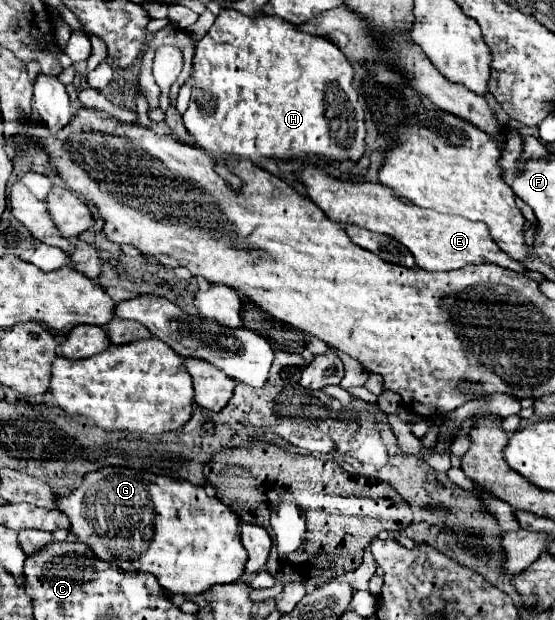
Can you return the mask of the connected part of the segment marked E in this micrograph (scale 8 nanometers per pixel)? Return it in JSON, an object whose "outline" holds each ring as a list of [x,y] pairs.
{"outline":[[[307,164],[297,170],[297,180],[305,186],[309,198],[331,220],[341,224],[359,224],[371,232],[393,236],[403,246],[407,246],[407,250],[415,256],[417,266],[423,270],[457,270],[471,262],[493,262],[515,272],[525,270],[521,262],[509,258],[505,252],[499,252],[499,246],[491,240],[485,224],[465,220],[463,216],[451,216],[429,208],[419,208],[409,200],[403,200],[403,196],[399,196],[393,188],[377,182],[351,182],[333,178],[315,164]]]}

